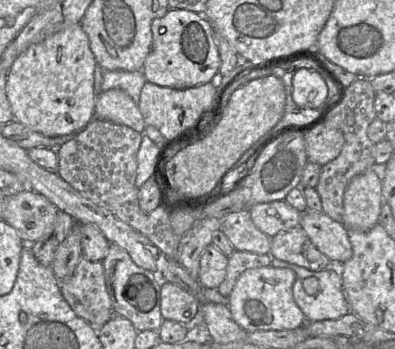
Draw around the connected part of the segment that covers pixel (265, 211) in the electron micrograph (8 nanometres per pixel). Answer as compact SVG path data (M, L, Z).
M285 200L257 203L249 212L256 227L270 238L300 225L302 214Z

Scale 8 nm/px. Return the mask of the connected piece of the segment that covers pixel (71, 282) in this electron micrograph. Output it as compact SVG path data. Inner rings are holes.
M82 257L73 275L59 281L59 288L75 314L95 329L100 329L116 315L106 287L104 266L100 261L91 262Z

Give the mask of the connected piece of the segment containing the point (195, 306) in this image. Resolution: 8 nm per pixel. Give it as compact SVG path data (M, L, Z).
M162 282L160 308L164 320L187 324L199 312L200 306L198 299L181 286Z

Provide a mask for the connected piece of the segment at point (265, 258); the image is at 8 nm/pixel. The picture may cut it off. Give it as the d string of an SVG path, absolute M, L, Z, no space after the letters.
M235 250L228 257L226 277L217 290L224 297L229 297L237 279L244 271L251 268L269 266L272 263L272 258L270 254L256 254L248 251Z

